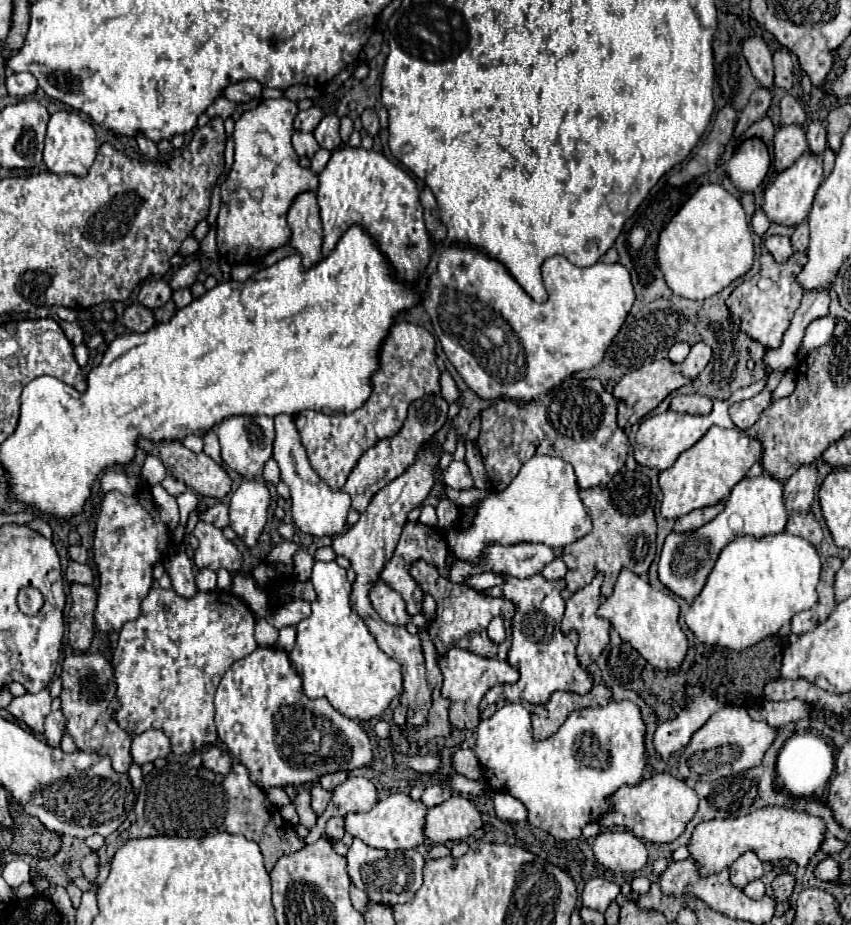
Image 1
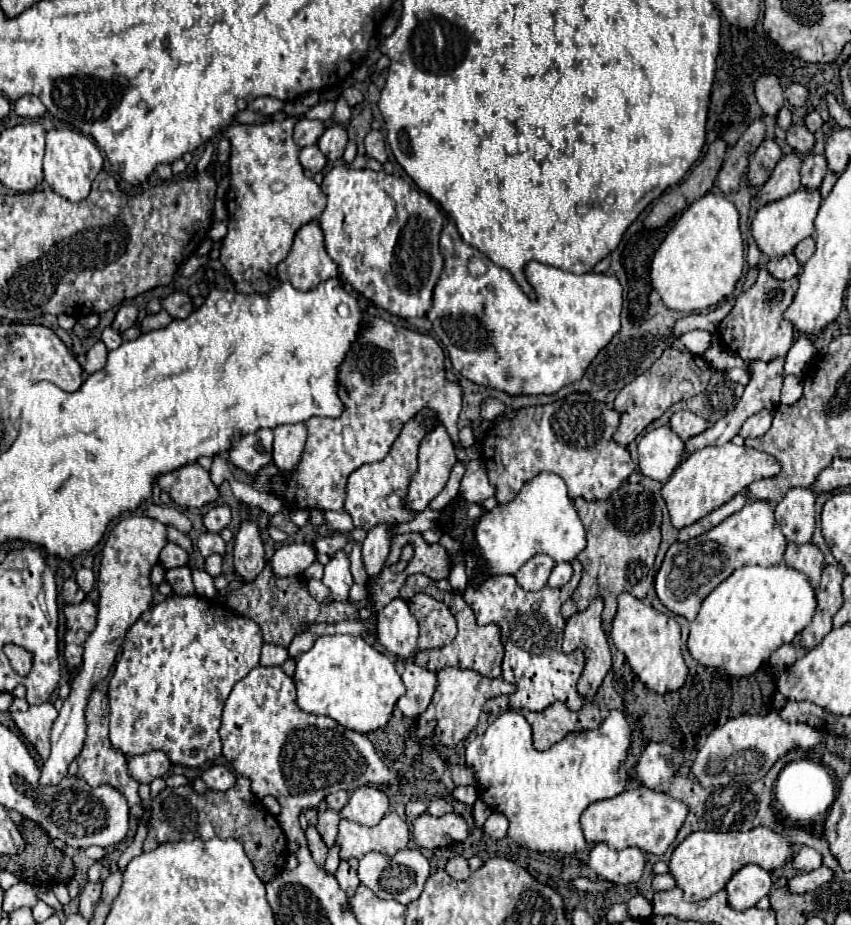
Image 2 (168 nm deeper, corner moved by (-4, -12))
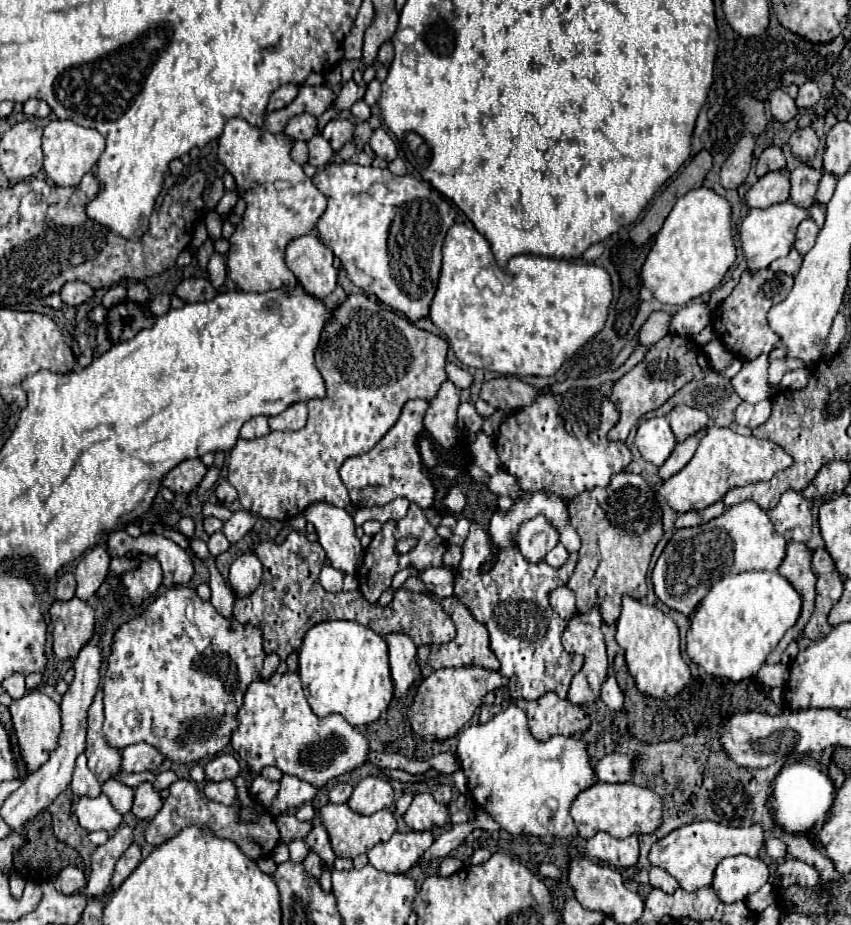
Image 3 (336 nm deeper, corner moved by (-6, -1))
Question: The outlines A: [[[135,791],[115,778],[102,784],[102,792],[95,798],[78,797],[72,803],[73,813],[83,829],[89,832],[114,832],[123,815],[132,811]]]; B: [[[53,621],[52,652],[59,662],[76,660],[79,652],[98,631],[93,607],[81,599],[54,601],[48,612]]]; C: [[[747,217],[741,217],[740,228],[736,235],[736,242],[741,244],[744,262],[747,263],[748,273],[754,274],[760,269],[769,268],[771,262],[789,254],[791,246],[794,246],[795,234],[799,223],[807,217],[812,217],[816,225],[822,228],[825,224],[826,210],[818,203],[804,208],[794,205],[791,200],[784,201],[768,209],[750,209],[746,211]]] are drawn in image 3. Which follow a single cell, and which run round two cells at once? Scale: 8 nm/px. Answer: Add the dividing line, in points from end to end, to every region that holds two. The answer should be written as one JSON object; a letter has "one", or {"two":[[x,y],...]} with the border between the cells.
{"A":{"two":[[102,791],[110,804],[122,816]]},"B":"one","C":"one"}

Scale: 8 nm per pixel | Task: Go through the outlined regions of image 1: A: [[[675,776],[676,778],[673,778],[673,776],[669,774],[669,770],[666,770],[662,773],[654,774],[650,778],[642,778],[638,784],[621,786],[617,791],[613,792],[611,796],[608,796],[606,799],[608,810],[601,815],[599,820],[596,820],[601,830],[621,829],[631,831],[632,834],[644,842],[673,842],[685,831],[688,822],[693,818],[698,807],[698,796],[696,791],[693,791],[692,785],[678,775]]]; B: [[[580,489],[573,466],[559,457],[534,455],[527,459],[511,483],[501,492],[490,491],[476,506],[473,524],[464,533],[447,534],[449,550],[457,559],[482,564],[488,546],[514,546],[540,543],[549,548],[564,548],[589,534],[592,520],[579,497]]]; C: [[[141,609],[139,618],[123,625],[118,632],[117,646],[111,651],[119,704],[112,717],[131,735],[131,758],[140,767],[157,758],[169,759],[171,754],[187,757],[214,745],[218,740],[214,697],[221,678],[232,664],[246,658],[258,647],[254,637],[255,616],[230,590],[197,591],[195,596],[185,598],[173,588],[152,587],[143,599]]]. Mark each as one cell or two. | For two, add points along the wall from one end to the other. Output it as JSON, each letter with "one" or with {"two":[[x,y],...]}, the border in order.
{"A":"one","B":"one","C":{"two":[[132,737],[146,729],[160,729],[168,739],[172,753]]}}

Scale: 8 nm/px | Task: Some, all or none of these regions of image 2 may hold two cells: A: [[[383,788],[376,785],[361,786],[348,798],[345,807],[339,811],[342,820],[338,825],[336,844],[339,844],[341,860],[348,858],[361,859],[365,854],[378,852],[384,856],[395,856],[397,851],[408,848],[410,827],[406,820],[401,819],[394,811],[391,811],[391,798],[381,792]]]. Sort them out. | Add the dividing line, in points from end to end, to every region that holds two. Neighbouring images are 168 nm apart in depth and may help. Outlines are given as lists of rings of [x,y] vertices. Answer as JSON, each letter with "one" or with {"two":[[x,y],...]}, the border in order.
{"A":{"two":[[390,810],[373,825],[365,825],[346,818],[342,819]]}}

